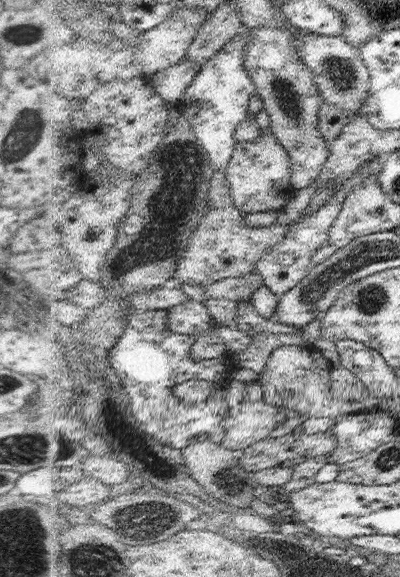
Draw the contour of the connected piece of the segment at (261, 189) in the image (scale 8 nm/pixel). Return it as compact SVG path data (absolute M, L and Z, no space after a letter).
M273 128L262 129L262 137L256 141L240 141L236 146L234 158L228 168L228 179L231 183L231 193L238 208L246 213L262 211L278 211L288 205L295 193L293 187L293 160L291 154L274 135Z

